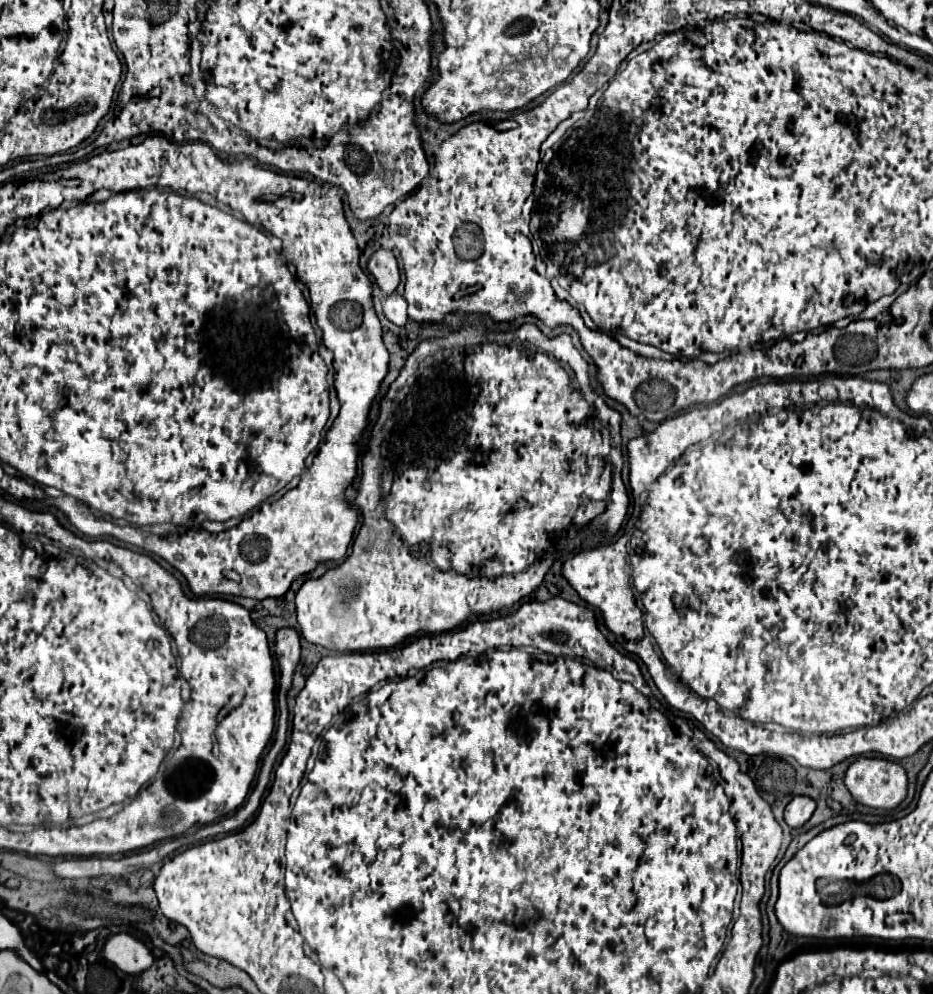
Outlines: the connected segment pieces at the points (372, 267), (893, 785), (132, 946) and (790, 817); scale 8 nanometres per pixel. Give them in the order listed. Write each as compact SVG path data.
M385 249L375 251L367 263L367 269L375 277L377 285L385 295L391 295L397 289L401 275L399 275L399 263L391 251Z
M857 759L845 773L845 785L857 803L871 809L895 809L907 797L905 769L889 759Z
M129 933L111 935L101 947L101 959L125 975L139 975L155 961L151 951Z
M793 797L793 801L785 807L785 823L789 827L803 827L815 811L815 803L809 797Z

